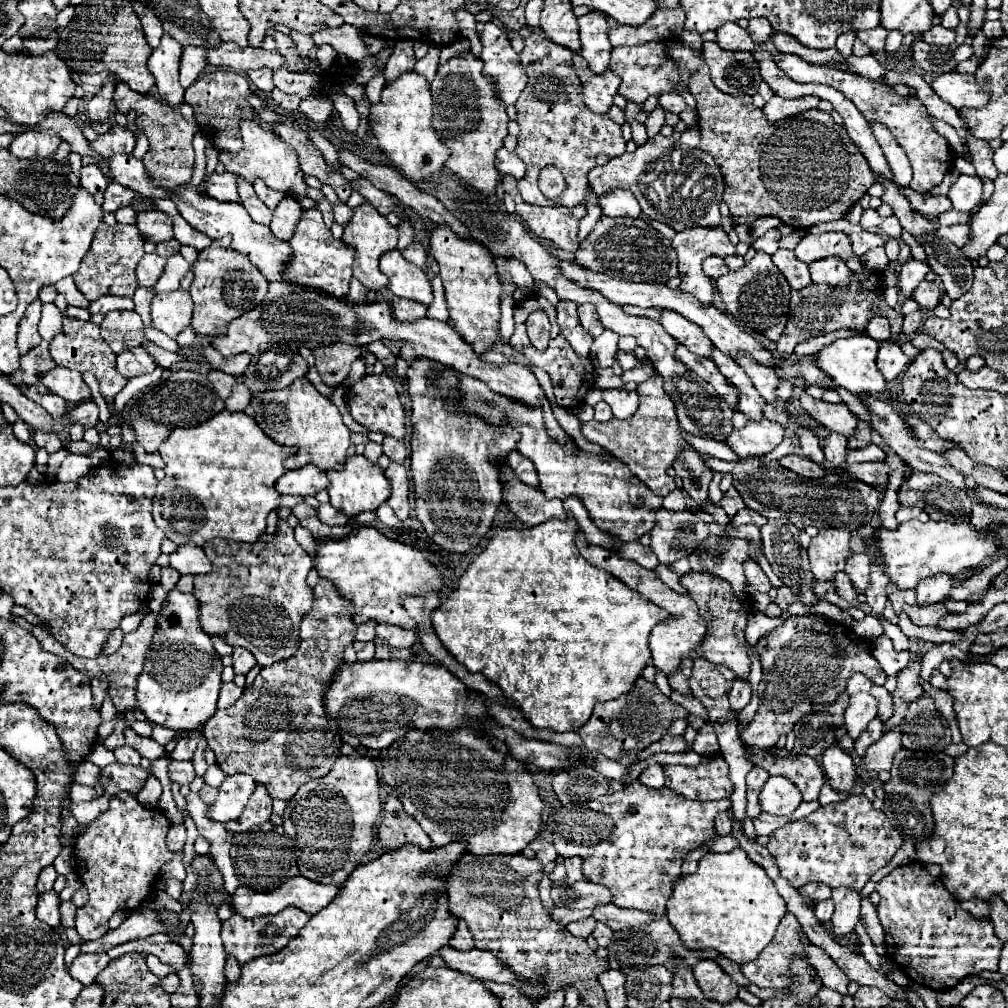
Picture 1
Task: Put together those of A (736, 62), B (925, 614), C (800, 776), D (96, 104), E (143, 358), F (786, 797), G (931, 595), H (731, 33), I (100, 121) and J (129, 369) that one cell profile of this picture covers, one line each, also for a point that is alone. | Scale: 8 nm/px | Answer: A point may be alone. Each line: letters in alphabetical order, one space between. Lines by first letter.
A
B
C
D I
E J
F
G
H

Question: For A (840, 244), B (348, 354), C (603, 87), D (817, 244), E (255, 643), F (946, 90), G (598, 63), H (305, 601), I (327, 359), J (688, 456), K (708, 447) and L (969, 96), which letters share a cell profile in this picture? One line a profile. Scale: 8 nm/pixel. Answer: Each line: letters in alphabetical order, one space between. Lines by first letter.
A D
B I
C
E H
F L
G
J
K

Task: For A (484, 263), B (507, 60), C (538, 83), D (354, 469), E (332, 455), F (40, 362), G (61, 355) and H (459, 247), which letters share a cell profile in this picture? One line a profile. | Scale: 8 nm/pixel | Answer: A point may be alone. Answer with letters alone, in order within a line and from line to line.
A H
B
C
D
E
F
G

